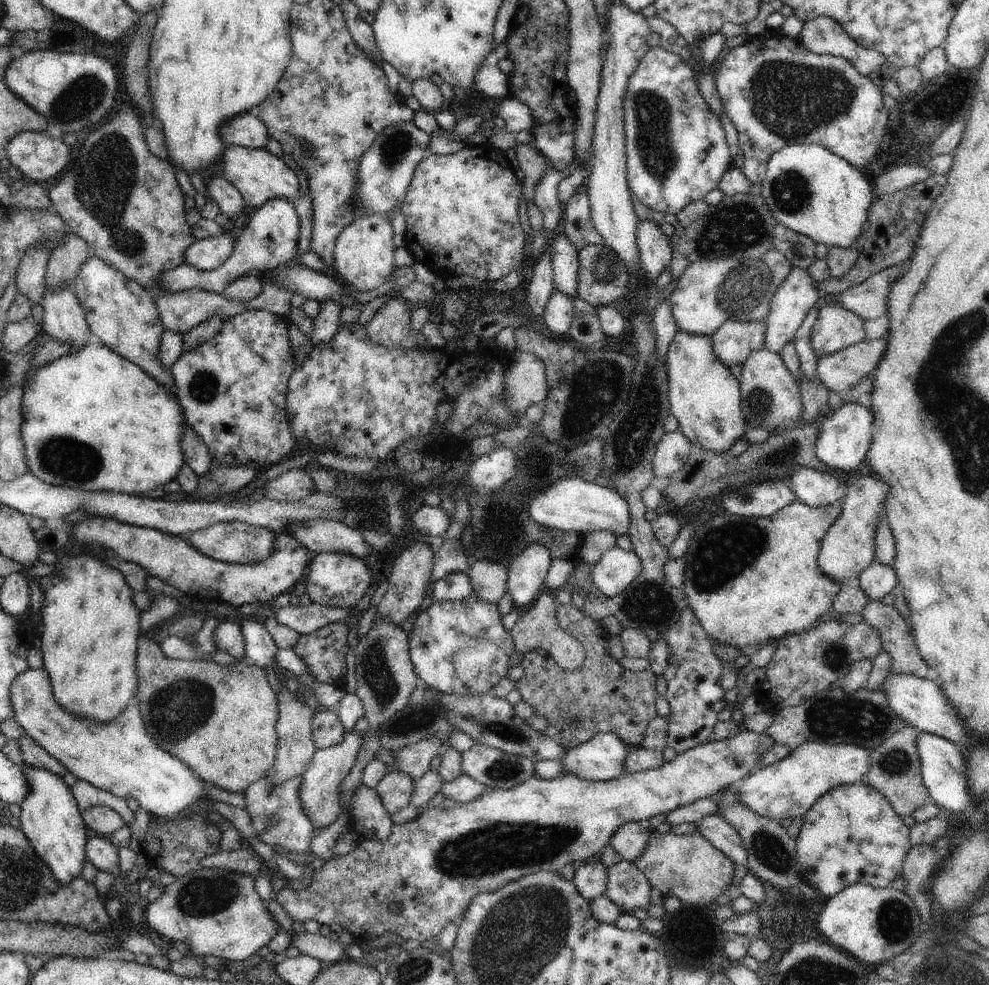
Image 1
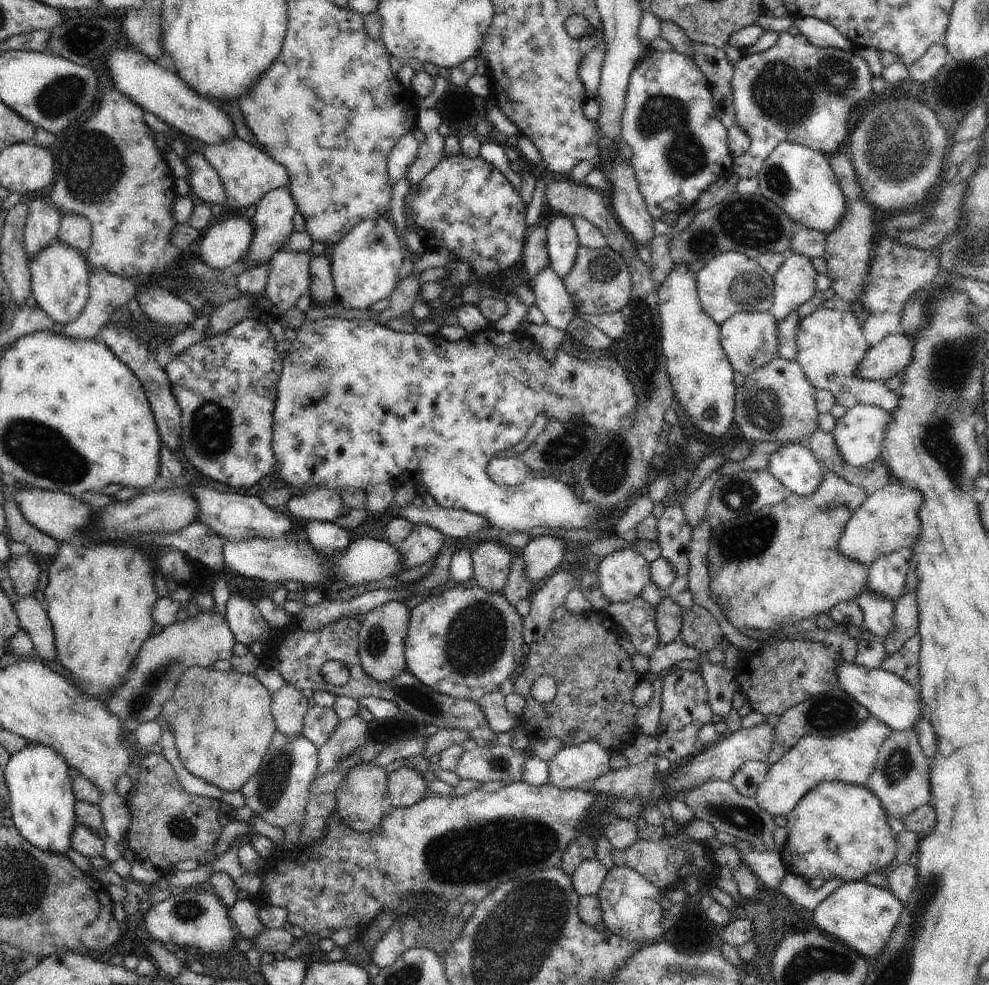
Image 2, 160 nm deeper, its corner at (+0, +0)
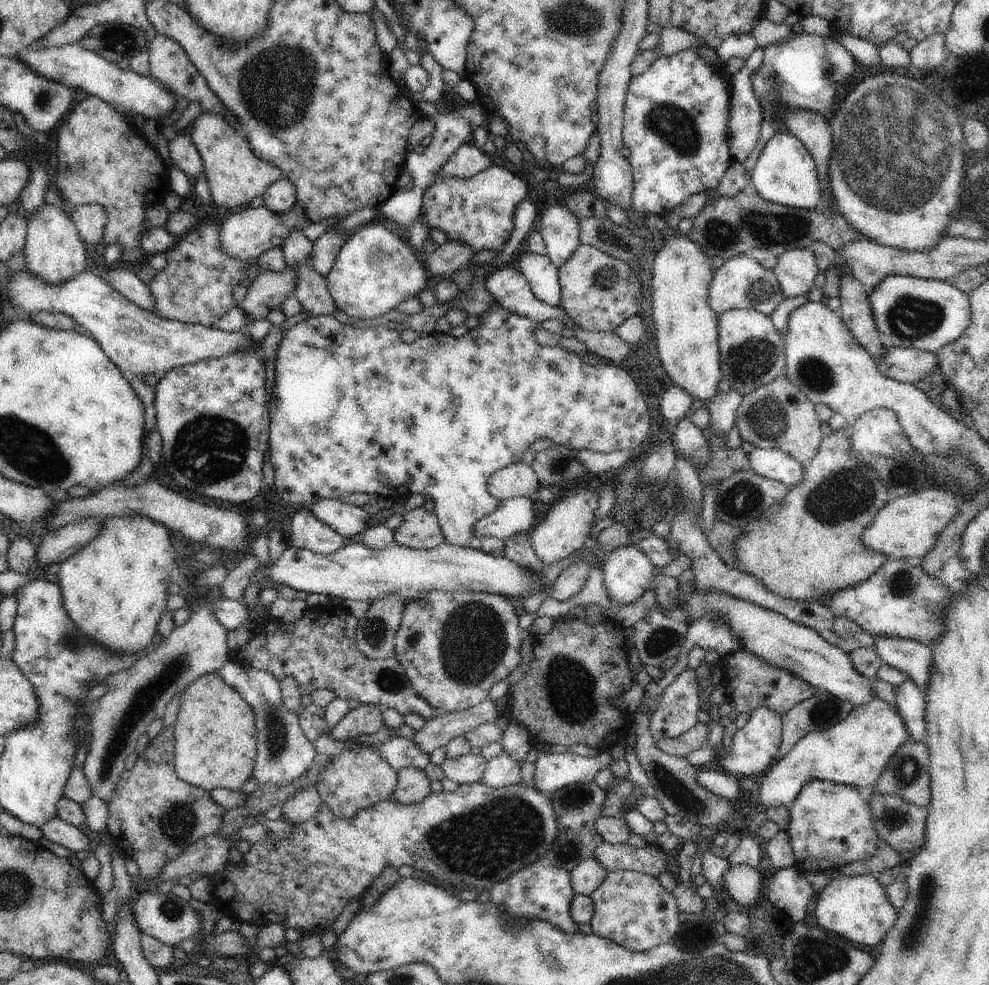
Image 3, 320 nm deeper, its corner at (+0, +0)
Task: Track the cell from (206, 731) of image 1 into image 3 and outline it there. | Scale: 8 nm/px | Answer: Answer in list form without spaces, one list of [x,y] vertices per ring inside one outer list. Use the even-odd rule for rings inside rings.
[[[217,673],[204,674],[192,682],[182,694],[178,719],[174,726],[175,770],[181,780],[204,791],[215,789],[241,790],[252,777],[258,743],[256,714],[252,706],[231,688]]]

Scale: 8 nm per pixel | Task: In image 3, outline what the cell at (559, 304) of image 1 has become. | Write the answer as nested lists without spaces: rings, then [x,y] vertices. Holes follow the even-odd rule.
[[[524,252],[518,260],[518,270],[524,274],[530,289],[537,300],[557,306],[560,304],[561,287],[558,268],[547,255]]]

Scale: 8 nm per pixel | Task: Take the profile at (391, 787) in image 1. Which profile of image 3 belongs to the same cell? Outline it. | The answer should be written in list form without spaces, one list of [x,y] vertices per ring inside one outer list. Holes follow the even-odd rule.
[[[402,768],[398,771],[396,789],[390,800],[402,805],[420,803],[432,793],[430,782],[424,769]]]

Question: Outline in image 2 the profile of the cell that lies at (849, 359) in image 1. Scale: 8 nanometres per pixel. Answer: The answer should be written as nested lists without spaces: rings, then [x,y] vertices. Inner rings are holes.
[[[894,333],[870,347],[856,369],[863,379],[885,381],[892,376],[902,375],[910,362],[912,362],[912,340]]]

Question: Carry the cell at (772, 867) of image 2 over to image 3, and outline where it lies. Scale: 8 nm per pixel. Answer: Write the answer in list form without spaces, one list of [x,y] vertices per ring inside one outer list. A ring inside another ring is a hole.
[[[798,868],[777,870],[766,892],[769,902],[784,910],[794,922],[810,914],[808,905],[814,895],[811,883]]]

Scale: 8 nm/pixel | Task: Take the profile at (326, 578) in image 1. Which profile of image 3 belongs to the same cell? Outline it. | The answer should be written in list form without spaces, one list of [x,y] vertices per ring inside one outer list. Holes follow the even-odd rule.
[[[299,507],[290,522],[288,543],[314,554],[333,554],[344,545],[344,538],[326,524],[314,518],[307,507]]]

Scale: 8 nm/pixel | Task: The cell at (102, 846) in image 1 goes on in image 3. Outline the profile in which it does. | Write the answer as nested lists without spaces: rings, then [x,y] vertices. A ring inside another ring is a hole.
[[[58,816],[48,820],[48,824],[44,824],[39,829],[50,842],[60,844],[60,846],[64,846],[72,852],[89,851],[91,848],[90,838],[80,830],[80,827],[72,826],[72,824],[68,824],[66,820],[62,820]]]

